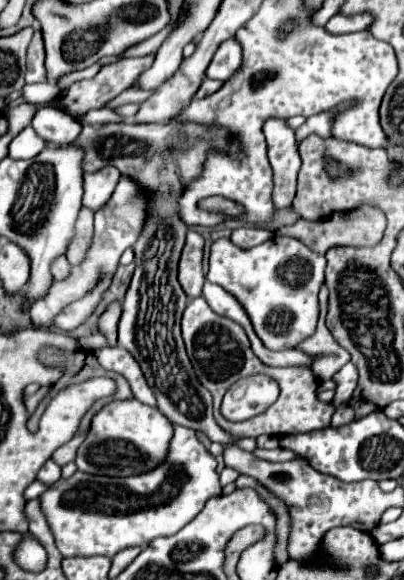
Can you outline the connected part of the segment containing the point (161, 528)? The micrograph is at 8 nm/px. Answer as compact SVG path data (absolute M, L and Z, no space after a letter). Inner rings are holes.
M174 426L174 438L170 442L170 454L158 470L150 474L130 476L130 478L108 478L108 476L92 476L86 472L76 472L72 478L60 478L50 486L42 496L42 510L50 528L54 530L56 546L64 558L68 556L114 556L128 546L148 546L158 536L176 534L184 528L206 504L208 498L222 494L222 486L216 474L216 460L198 440L196 432L190 428Z

